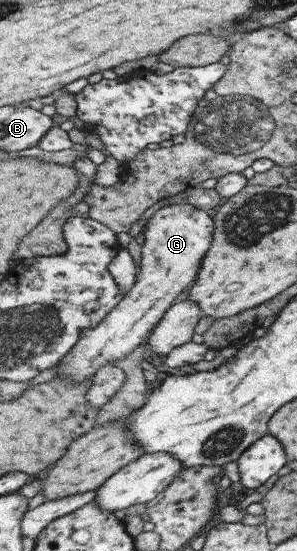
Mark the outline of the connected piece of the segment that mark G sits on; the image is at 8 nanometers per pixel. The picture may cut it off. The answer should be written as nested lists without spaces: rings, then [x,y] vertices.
[[[186,203],[156,211],[148,219],[144,231],[145,239],[141,247],[136,284],[101,324],[84,333],[71,353],[59,363],[56,376],[62,375],[72,383],[82,385],[82,381],[95,377],[104,365],[116,365],[116,361],[126,359],[134,349],[138,349],[144,339],[149,339],[150,331],[155,329],[164,314],[174,305],[176,297],[190,283],[195,283],[214,236],[215,219],[206,210]]]

